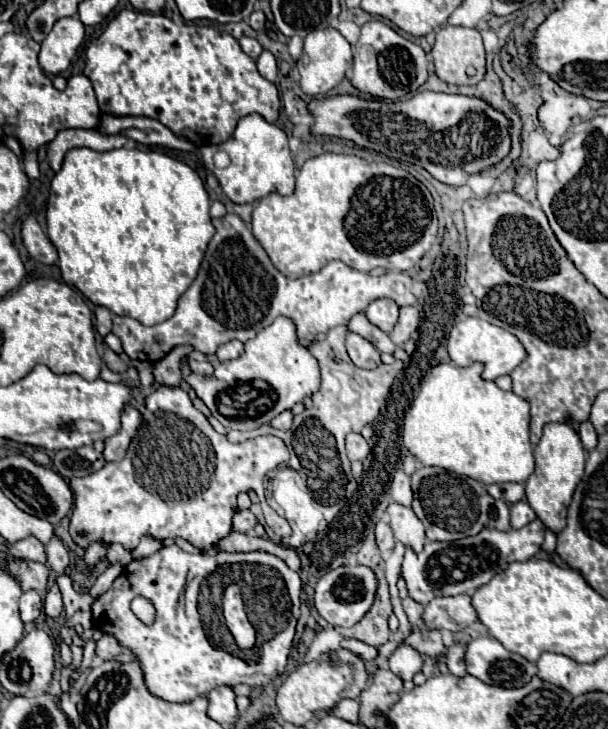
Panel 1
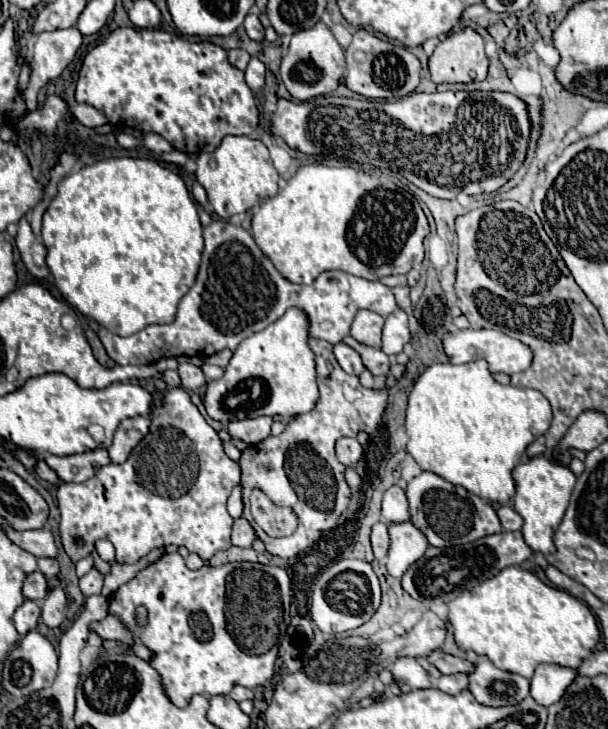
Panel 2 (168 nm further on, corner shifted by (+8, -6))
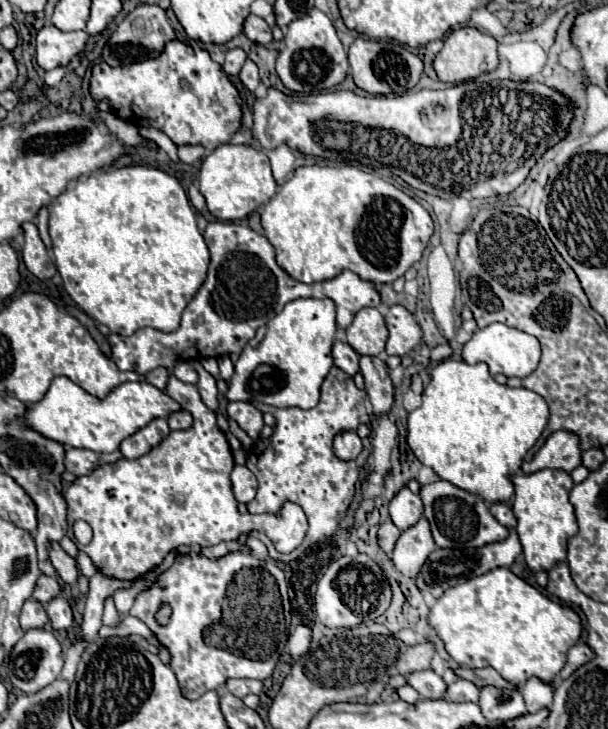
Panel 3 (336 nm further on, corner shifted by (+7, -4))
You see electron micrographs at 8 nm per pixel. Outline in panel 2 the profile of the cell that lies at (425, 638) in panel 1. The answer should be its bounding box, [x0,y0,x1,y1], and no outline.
[428,650,474,674]

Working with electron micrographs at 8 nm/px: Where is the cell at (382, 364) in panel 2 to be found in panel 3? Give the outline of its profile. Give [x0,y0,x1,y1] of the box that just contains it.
[361,356,393,416]

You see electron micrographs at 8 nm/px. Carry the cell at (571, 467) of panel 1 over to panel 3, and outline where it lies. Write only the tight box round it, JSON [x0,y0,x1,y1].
[513,470,577,574]

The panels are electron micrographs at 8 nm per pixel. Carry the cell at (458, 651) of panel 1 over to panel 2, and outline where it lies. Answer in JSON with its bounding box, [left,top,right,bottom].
[436,674,468,694]

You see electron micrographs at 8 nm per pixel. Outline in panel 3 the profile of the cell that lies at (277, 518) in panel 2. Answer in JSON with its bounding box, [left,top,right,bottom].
[65,374,307,580]

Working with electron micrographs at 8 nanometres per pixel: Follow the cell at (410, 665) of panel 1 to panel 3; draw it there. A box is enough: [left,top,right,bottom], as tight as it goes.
[407,670,447,700]

